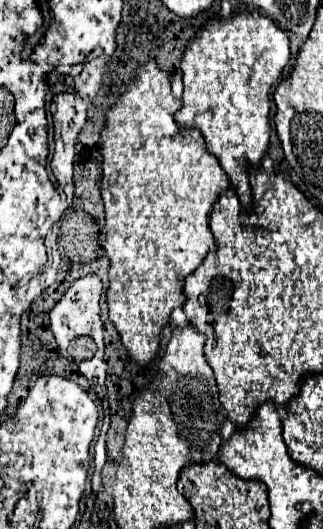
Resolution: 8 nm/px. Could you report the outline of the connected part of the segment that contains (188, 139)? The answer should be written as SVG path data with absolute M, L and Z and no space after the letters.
M147 62L135 68L135 78L127 84L125 92L117 98L117 102L109 108L107 112L107 120L105 126L101 130L101 158L103 158L103 178L101 178L101 198L105 204L105 234L107 234L107 256L109 256L109 290L107 290L107 306L109 306L109 318L115 324L117 332L121 334L123 346L129 350L133 362L145 366L149 364L159 348L159 338L161 338L161 328L165 324L169 324L169 314L175 306L183 306L185 304L185 294L183 294L183 278L191 272L195 272L195 268L199 266L199 262L203 262L205 254L215 250L215 238L209 230L209 212L213 208L213 204L217 202L219 194L225 192L229 188L229 178L223 172L223 168L219 166L217 158L213 154L207 152L205 148L205 140L201 136L199 130L193 128L183 128L175 122L175 112L181 108L181 100L177 100L171 92L171 80L169 80L169 72L161 70L155 62Z

